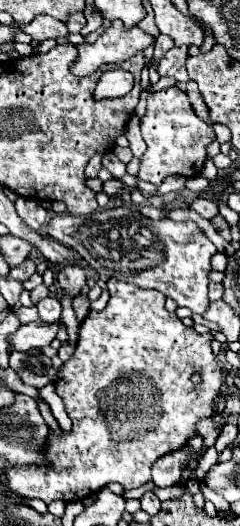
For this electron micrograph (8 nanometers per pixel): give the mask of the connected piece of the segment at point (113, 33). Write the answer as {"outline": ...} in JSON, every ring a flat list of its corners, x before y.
{"outline":[[112,21,110,27,106,27,106,31,96,39,96,43,76,45,78,57,70,65,70,71,78,77,86,77,104,63,116,65,134,57,134,53,144,51,152,41,154,39,140,27,132,27,126,31,120,21]]}

